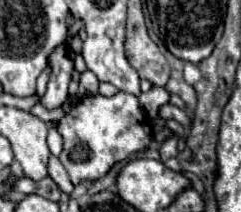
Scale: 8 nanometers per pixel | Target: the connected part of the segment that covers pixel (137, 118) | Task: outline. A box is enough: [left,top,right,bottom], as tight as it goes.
[56,91,152,185]

